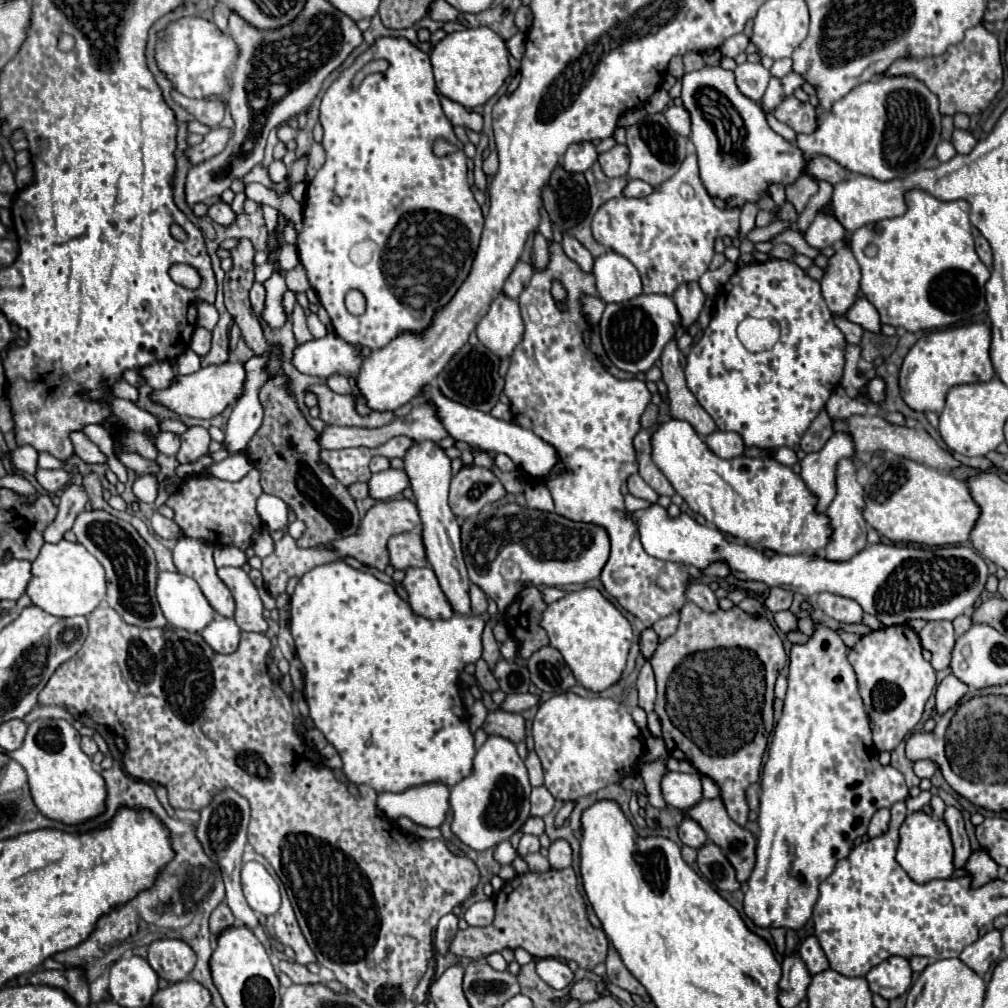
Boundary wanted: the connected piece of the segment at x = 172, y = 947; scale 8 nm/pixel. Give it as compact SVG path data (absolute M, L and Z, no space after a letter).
M166 938L156 940L148 946L146 960L160 978L174 984L184 980L192 972L196 964L196 954L184 940Z

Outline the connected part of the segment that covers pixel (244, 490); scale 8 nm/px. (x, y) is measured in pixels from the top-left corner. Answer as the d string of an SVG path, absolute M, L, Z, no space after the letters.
M252 468L240 482L226 482L212 476L186 478L166 504L174 510L174 522L184 536L200 538L214 546L236 546L244 550L250 544L250 536L261 528L256 512L256 498L260 494L260 474Z

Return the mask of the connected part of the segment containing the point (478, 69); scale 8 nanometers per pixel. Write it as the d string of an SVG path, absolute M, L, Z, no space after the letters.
M486 26L466 28L444 36L430 52L430 60L438 92L468 110L486 104L512 74L504 40Z

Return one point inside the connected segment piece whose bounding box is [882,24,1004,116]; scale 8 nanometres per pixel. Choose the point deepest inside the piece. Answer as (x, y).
(966, 78)

